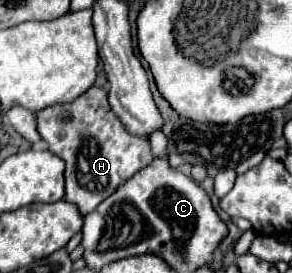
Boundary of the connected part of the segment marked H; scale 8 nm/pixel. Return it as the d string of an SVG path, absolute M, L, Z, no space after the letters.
M90 87L72 103L52 105L36 113L38 133L50 145L50 151L66 163L64 199L78 205L88 215L106 197L110 197L126 179L152 163L150 143L130 135L112 113L108 93L102 87Z

